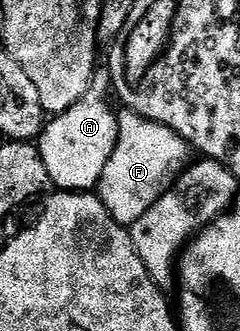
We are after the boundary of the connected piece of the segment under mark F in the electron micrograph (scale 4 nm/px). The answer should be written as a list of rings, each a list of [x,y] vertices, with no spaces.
[[[120,109],[118,117],[116,147],[109,156],[104,174],[100,176],[97,196],[103,201],[113,220],[117,220],[117,224],[130,228],[184,174],[192,161],[193,151],[184,138],[177,136],[177,132],[145,120],[129,109]]]

